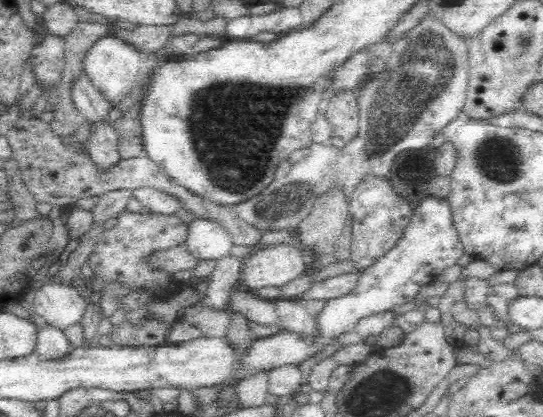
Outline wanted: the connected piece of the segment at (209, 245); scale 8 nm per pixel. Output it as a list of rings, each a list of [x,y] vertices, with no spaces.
[[[195,219],[187,225],[187,234],[183,243],[193,260],[193,267],[188,271],[193,273],[199,261],[219,260],[230,256],[232,247],[230,238],[217,223],[205,219]]]

